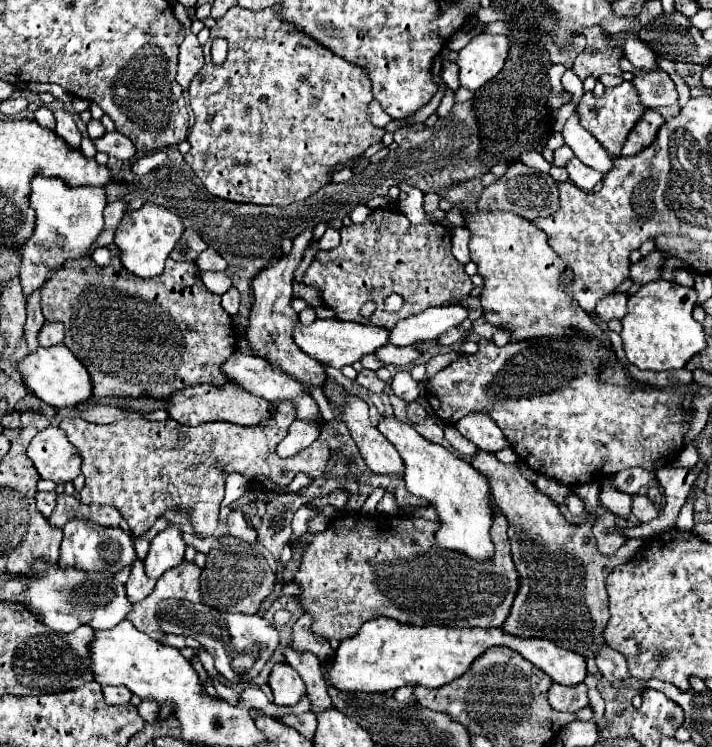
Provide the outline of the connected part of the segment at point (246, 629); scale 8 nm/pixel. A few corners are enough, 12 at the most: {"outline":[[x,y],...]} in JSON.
{"outline":[[184,599],[158,611],[166,633],[198,639],[230,683],[260,675],[280,645],[260,615]]}

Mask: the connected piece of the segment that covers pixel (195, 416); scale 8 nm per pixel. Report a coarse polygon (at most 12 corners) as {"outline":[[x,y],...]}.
{"outline":[[192,385],[166,413],[182,425],[256,425],[272,405],[238,385]]}

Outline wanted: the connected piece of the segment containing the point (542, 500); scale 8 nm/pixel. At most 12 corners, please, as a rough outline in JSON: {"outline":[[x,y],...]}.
{"outline":[[472,457],[508,517],[520,589],[502,629],[596,657],[610,619],[592,518],[568,487]]}

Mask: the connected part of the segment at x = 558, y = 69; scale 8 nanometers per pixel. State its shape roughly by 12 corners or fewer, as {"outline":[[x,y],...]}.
{"outline":[[552,65],[548,69],[548,79],[554,95],[564,95],[566,89],[560,81],[564,65]]}

